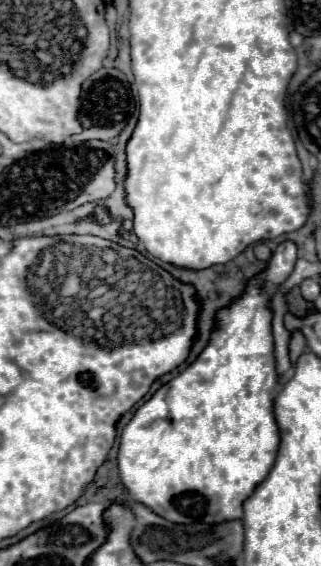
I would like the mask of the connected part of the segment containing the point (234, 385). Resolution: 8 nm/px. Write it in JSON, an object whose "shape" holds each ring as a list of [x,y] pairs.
{"shape":[[[283,241],[279,243],[279,247],[275,249],[271,261],[267,263],[267,269],[257,273],[255,277],[251,277],[241,293],[241,297],[233,299],[229,307],[223,307],[215,313],[215,325],[211,329],[211,337],[209,343],[205,345],[205,349],[199,353],[199,357],[185,369],[181,371],[177,377],[173,377],[167,385],[161,385],[151,399],[147,399],[133,415],[133,419],[125,425],[123,433],[121,433],[121,443],[119,443],[119,453],[117,453],[117,461],[119,461],[119,473],[121,473],[121,481],[129,493],[129,497],[137,503],[147,505],[151,511],[155,511],[157,515],[173,521],[173,523],[193,523],[193,521],[205,521],[205,523],[223,523],[223,521],[233,521],[233,519],[241,519],[243,515],[243,501],[247,499],[247,495],[251,495],[251,491],[267,477],[269,469],[275,463],[275,455],[279,449],[279,427],[275,423],[275,415],[273,415],[273,389],[277,387],[277,371],[275,371],[275,357],[273,357],[273,331],[271,331],[271,319],[273,319],[273,311],[269,307],[273,291],[289,277],[289,273],[293,271],[297,261],[297,247],[291,241]]]}

